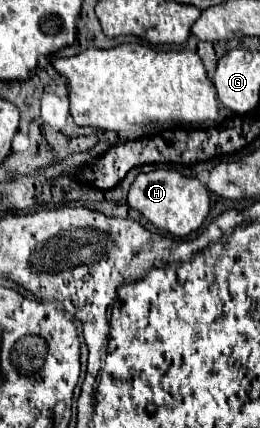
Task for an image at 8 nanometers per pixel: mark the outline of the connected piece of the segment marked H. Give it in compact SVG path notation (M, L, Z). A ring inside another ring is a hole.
M157 169L137 175L129 189L129 207L139 211L157 229L167 231L173 237L187 237L203 225L211 209L211 199L209 191L205 189L205 185L199 183L199 179L185 177L173 169Z

